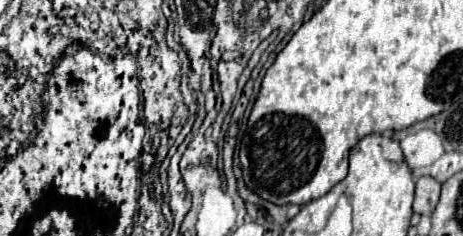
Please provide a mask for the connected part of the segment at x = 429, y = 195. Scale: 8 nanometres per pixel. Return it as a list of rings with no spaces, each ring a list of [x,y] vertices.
[[[422,176],[416,180],[416,198],[414,198],[414,212],[422,216],[430,216],[440,200],[442,184],[432,176]]]

